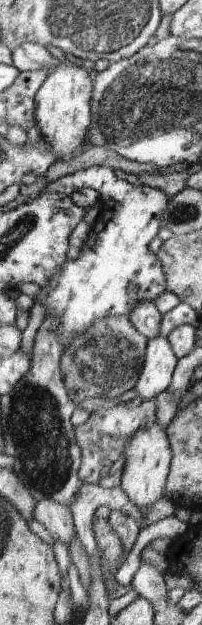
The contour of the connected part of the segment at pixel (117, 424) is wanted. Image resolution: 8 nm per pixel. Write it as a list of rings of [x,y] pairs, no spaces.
[[[143,400],[140,405],[124,405],[118,402],[114,407],[98,408],[89,419],[77,426],[76,433],[83,451],[83,465],[79,469],[82,483],[97,483],[114,489],[122,482],[123,459],[126,457],[126,445],[131,437],[143,427],[151,426],[156,421],[156,403]]]

